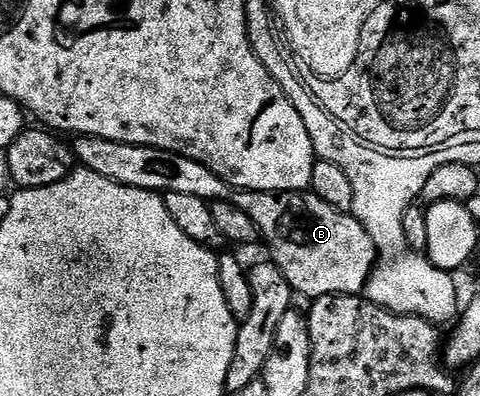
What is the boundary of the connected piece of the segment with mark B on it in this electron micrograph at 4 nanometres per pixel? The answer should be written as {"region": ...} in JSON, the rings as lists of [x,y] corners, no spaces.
{"region":[[[91,135],[77,136],[72,146],[75,160],[85,170],[100,173],[100,177],[108,177],[108,181],[116,181],[116,185],[159,193],[185,193],[207,201],[228,200],[232,205],[236,205],[236,209],[244,209],[244,213],[248,213],[248,217],[256,221],[256,229],[261,242],[263,244],[266,242],[266,247],[270,250],[269,258],[278,266],[280,273],[284,273],[290,290],[298,295],[307,295],[313,301],[321,295],[357,295],[365,292],[366,282],[376,266],[376,252],[372,237],[353,214],[332,209],[332,205],[325,203],[319,195],[306,191],[232,190],[229,183],[216,177],[212,169],[200,165],[200,161],[192,161],[192,157],[184,157],[180,153],[172,153],[155,147],[117,143]]]}

